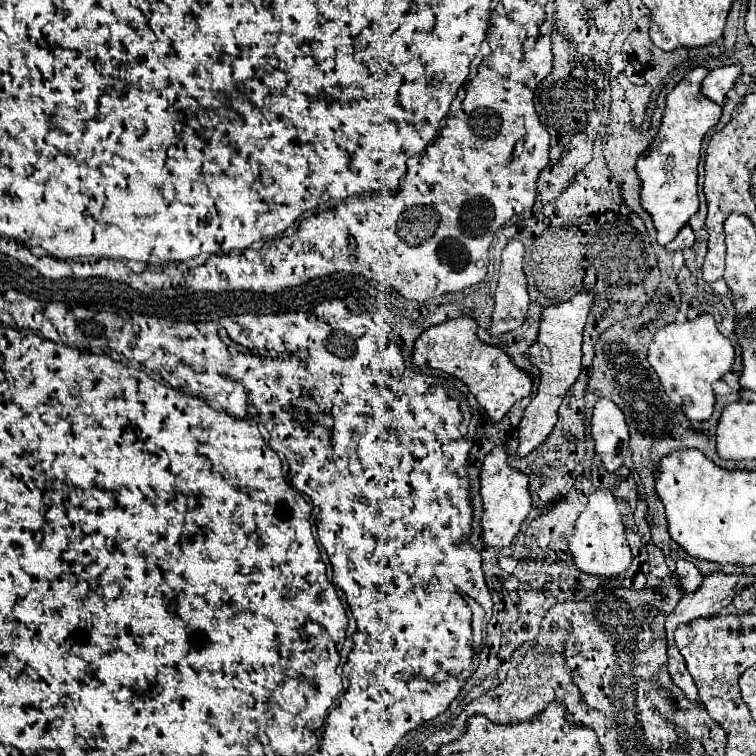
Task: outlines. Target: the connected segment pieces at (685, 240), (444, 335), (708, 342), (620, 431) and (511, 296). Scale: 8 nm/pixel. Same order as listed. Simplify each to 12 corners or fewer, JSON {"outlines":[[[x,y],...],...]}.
{"outlines":[[[683,226],[677,238],[667,244],[667,250],[693,246],[695,236],[691,226]],[[459,316],[427,328],[413,364],[463,380],[495,422],[531,376]],[[713,314],[661,328],[649,364],[693,422],[735,348]],[[601,398],[591,418],[595,452],[615,472],[629,450],[625,416]],[[523,244],[503,248],[491,334],[517,330],[529,310]]]}

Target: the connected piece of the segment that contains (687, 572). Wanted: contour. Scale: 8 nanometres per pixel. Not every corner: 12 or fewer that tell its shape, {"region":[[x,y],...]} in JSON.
{"region":[[679,558],[675,574],[685,592],[695,592],[703,576],[693,562]]}

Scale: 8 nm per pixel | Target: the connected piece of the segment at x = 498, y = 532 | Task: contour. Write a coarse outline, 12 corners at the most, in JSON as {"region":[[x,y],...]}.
{"region":[[505,444],[481,468],[483,536],[509,546],[531,510],[529,476]]}

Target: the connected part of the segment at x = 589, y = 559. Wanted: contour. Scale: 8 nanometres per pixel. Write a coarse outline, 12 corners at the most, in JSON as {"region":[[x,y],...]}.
{"region":[[589,496],[569,538],[581,572],[617,576],[631,566],[619,504]]}

